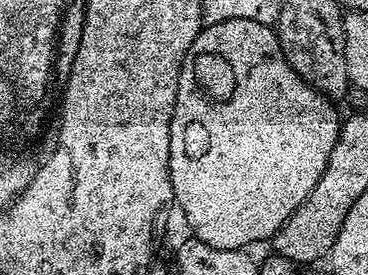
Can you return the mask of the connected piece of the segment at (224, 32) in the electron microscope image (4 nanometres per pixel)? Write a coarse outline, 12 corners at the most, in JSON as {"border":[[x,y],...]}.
{"border":[[206,24],[170,127],[174,204],[269,241],[336,146],[271,25]]}

